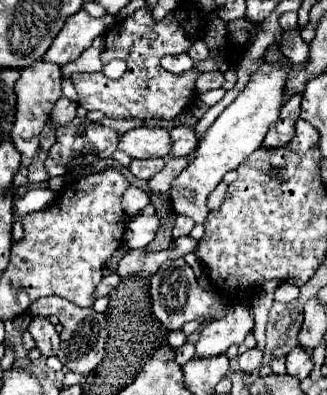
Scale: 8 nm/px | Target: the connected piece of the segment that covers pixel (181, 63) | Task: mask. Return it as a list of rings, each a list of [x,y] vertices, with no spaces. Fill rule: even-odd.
[[[181,53],[181,55],[165,55],[161,59],[161,67],[171,71],[171,73],[183,73],[187,69],[193,67],[193,59],[187,55],[187,53]]]

